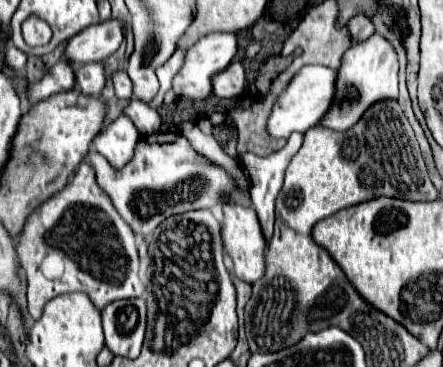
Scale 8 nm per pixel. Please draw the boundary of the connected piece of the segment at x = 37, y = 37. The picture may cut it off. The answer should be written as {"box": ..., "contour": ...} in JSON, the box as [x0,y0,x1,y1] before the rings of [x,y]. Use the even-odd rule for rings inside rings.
{"box":[22,18,52,46],"contour":[[[28,18],[22,26],[22,34],[30,46],[42,46],[51,39],[52,30],[40,18]]]}

